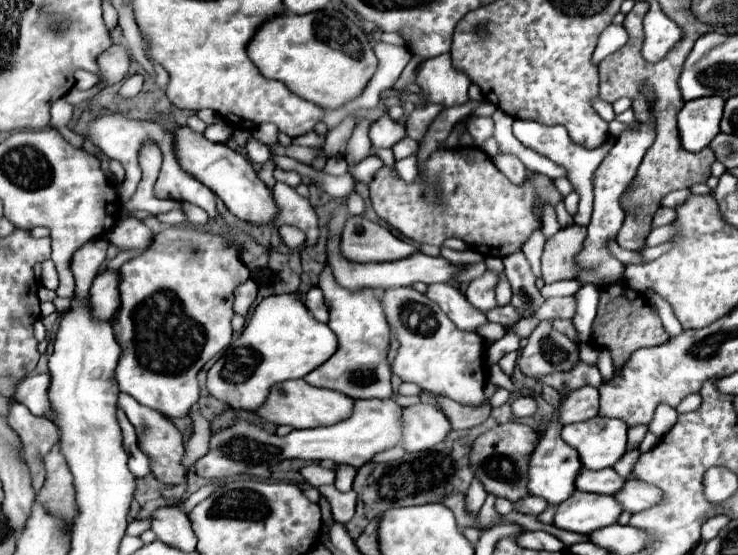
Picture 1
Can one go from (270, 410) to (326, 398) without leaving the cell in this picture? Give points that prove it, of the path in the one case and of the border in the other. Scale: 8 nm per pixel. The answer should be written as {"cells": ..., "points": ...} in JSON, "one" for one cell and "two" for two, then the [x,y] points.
{"cells":"one","points":[[298,404]]}

